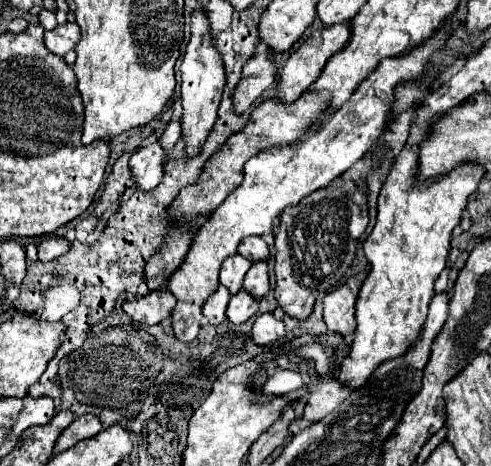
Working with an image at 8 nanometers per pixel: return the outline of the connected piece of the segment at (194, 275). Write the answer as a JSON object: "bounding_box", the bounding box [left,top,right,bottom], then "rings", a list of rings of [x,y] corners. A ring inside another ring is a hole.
{"bounding_box":[167,18,451,342],"rings":[[[451,18],[419,48],[403,56],[383,60],[379,68],[363,80],[359,90],[355,90],[355,94],[341,106],[341,110],[331,116],[331,122],[327,122],[327,126],[321,126],[319,130],[315,130],[315,134],[299,140],[297,144],[257,154],[243,166],[243,182],[233,192],[229,192],[223,204],[219,204],[211,218],[199,228],[185,260],[167,280],[167,290],[177,298],[177,304],[171,312],[171,324],[177,340],[191,342],[199,334],[201,308],[219,284],[221,262],[227,256],[237,254],[237,248],[243,238],[271,234],[275,220],[281,216],[285,208],[295,206],[301,198],[313,194],[319,188],[329,186],[329,182],[333,182],[337,176],[349,170],[359,158],[363,158],[371,150],[373,140],[377,140],[383,134],[383,126],[391,114],[393,88],[399,82],[421,78],[423,70],[429,64],[429,54],[445,42],[451,30],[449,24]]]}

